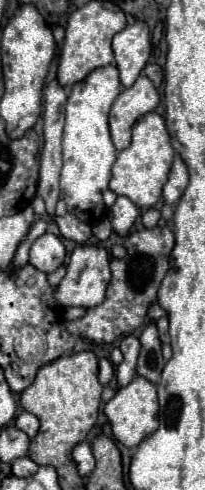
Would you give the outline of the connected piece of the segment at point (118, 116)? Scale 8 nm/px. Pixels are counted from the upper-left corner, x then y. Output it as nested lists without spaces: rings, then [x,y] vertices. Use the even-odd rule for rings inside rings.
[[[139,76],[131,88],[125,88],[113,102],[109,114],[111,138],[117,150],[125,150],[131,144],[133,124],[159,104],[159,92],[147,76]]]

